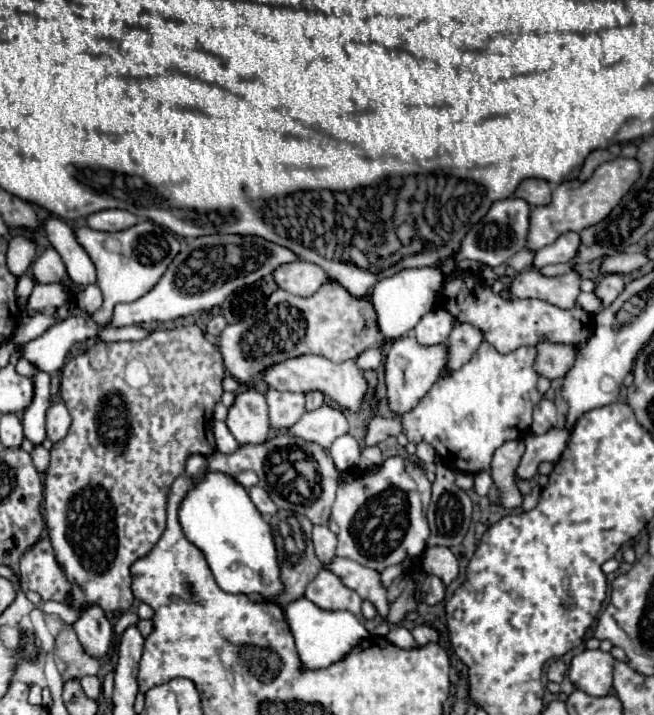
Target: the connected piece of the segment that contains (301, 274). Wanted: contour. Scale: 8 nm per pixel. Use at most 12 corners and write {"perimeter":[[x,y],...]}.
{"perimeter":[[301,260],[279,266],[281,290],[311,296],[329,280],[323,268]]}

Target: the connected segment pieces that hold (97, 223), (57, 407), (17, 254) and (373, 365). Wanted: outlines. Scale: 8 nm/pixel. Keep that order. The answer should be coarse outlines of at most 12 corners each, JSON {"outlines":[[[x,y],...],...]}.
{"outlines":[[[101,210],[87,218],[87,226],[119,232],[137,224],[127,210]],[[53,400],[45,424],[51,442],[61,440],[71,426],[65,404]],[[13,236],[7,250],[7,266],[23,276],[35,258],[33,238]],[[381,346],[357,358],[361,370],[377,370],[381,364]]]}

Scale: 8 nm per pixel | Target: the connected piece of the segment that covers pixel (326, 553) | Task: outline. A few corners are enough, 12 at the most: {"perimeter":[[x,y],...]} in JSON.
{"perimeter":[[327,526],[313,528],[313,544],[323,564],[333,562],[337,536]]}

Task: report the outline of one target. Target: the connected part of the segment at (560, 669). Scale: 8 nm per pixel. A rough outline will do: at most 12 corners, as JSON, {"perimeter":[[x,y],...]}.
{"perimeter":[[561,660],[551,662],[547,678],[559,684],[567,666]]}

